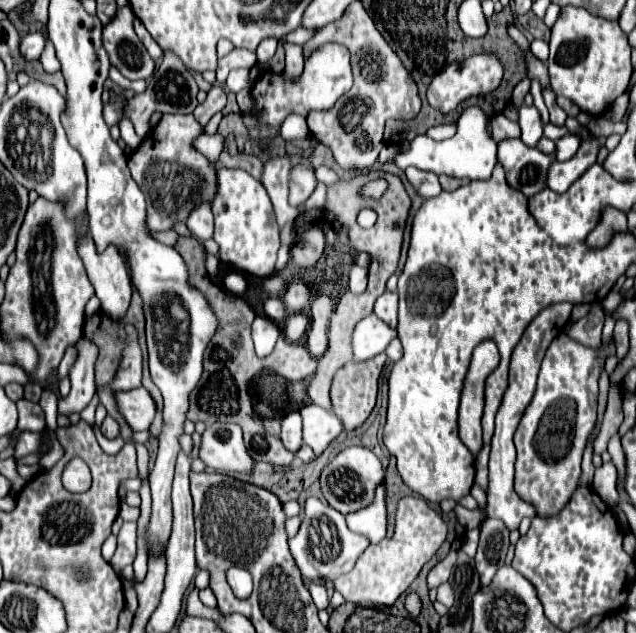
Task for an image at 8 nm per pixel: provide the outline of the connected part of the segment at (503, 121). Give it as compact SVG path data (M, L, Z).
M497 114L491 118L491 136L495 142L501 142L505 138L519 138L519 124L507 120L503 114Z

